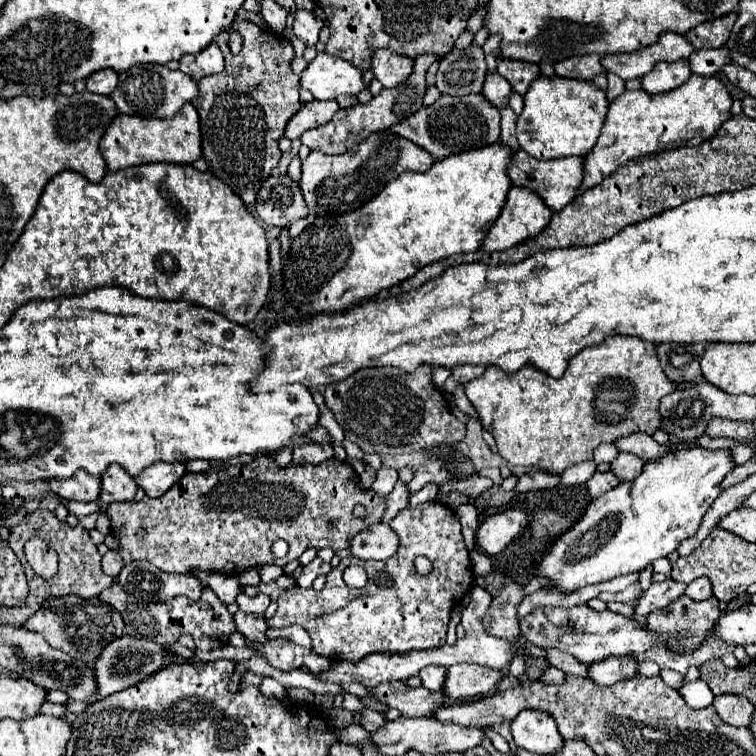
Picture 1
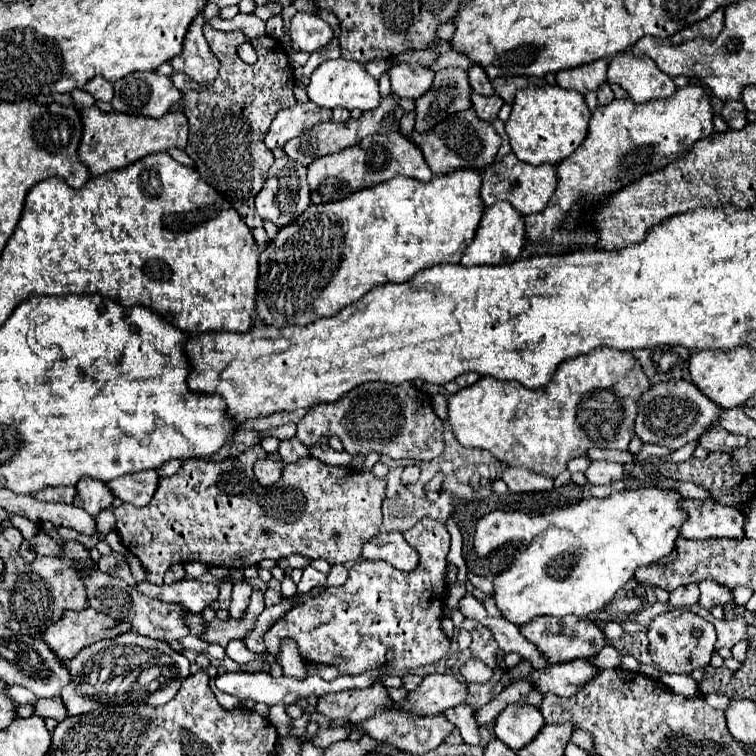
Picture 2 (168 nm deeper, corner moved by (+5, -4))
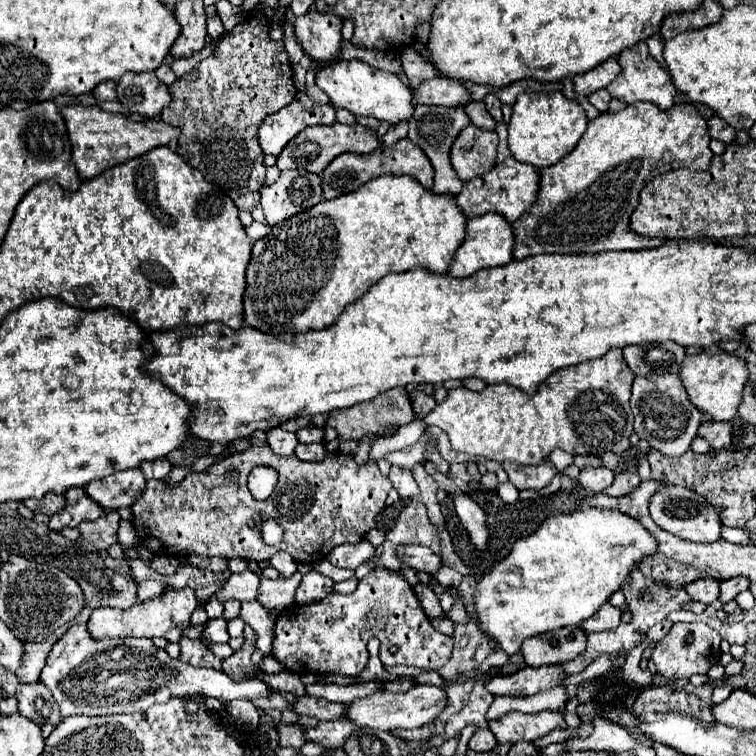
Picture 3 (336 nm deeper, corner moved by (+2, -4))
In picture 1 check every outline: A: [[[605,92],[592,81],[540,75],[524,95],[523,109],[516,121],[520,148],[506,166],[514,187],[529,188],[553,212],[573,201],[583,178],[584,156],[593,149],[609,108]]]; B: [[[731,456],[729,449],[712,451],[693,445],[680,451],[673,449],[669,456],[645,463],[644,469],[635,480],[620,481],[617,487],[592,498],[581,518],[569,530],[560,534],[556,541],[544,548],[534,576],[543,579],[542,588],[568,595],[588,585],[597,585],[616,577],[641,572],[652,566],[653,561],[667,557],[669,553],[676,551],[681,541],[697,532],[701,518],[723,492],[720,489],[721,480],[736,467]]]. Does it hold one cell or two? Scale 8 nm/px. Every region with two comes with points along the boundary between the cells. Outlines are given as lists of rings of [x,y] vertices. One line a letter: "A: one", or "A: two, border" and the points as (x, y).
A: two, border (519, 148), (537, 159), (550, 159), (570, 155), (583, 157)
B: one

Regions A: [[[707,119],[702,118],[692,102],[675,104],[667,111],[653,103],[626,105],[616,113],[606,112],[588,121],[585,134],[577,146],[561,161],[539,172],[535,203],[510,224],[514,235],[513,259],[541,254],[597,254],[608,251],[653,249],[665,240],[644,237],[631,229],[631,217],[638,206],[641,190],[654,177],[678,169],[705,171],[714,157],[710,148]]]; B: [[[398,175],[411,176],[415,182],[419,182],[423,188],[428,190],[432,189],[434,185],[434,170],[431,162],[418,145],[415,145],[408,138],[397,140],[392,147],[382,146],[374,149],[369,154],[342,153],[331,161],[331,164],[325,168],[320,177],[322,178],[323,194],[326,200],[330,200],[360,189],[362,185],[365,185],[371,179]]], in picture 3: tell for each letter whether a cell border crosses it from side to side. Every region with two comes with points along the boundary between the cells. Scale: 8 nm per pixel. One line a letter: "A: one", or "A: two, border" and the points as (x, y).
A: one
B: one

